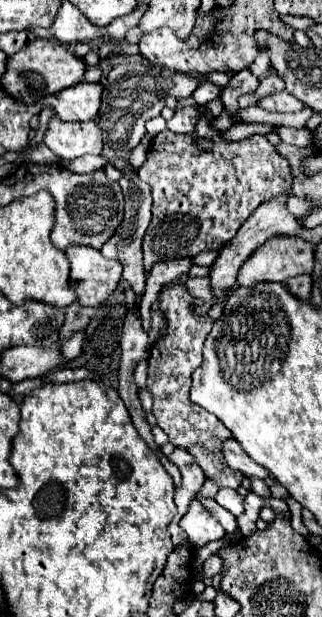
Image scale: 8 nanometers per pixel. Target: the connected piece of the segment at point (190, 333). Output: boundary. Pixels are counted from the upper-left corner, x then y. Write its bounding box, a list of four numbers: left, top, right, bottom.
[147,281,243,489]

